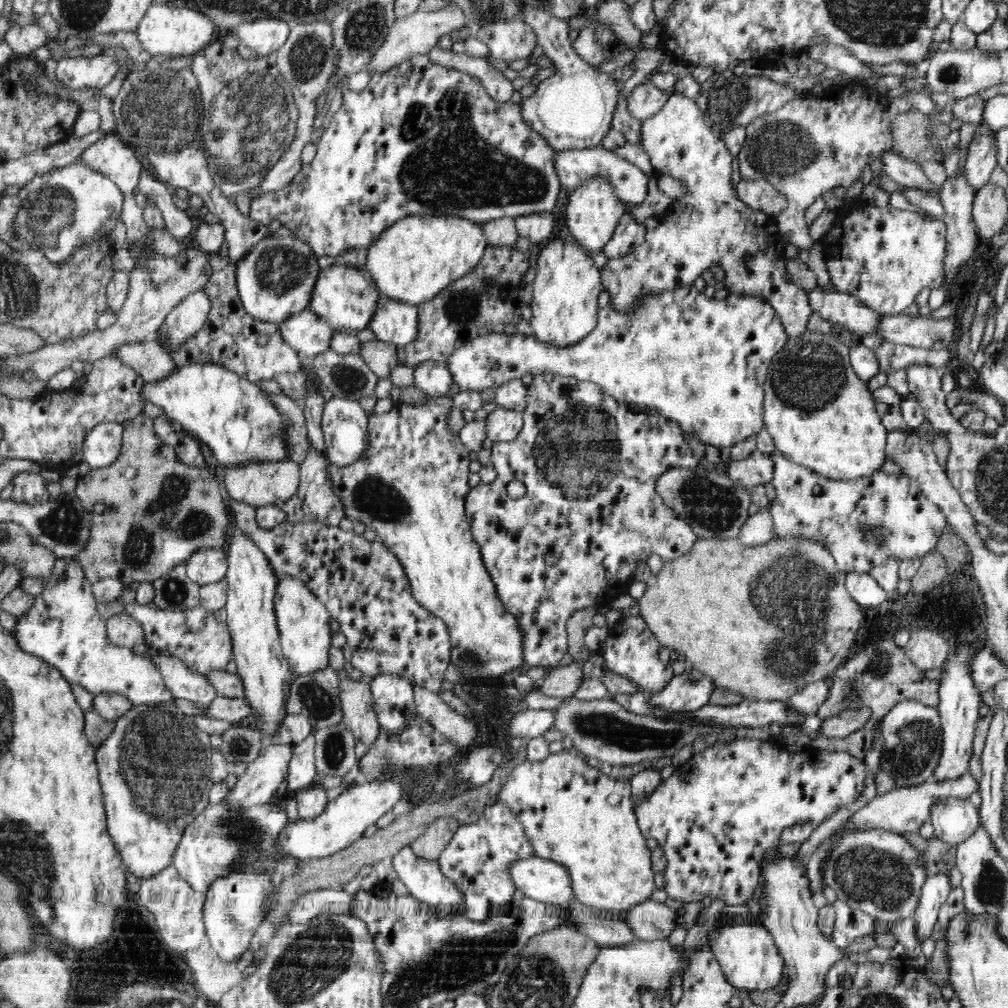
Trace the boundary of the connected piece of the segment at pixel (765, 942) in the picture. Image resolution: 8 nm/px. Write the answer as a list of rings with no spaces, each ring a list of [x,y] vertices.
[[[766,925],[724,926],[709,950],[716,956],[728,982],[740,990],[770,990],[784,978],[785,959]]]

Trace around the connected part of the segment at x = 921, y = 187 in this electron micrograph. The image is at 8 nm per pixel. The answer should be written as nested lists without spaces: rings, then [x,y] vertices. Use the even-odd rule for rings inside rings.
[[[891,150],[882,156],[882,161],[884,161],[886,174],[894,182],[905,188],[915,188],[924,193],[924,195],[941,199],[942,187],[932,184],[920,165],[904,160],[897,154],[893,154]]]

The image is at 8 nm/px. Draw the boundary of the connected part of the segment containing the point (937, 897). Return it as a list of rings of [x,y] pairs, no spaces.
[[[948,871],[930,875],[922,886],[920,902],[916,908],[915,933],[919,943],[930,938],[934,924],[937,922],[940,906],[944,905],[952,890]]]

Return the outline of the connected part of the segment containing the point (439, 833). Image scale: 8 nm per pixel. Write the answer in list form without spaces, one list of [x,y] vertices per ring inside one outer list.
[[[452,818],[436,820],[430,829],[422,836],[412,841],[409,846],[418,857],[430,861],[438,861],[442,849],[448,846],[453,834],[460,828],[460,824]]]

